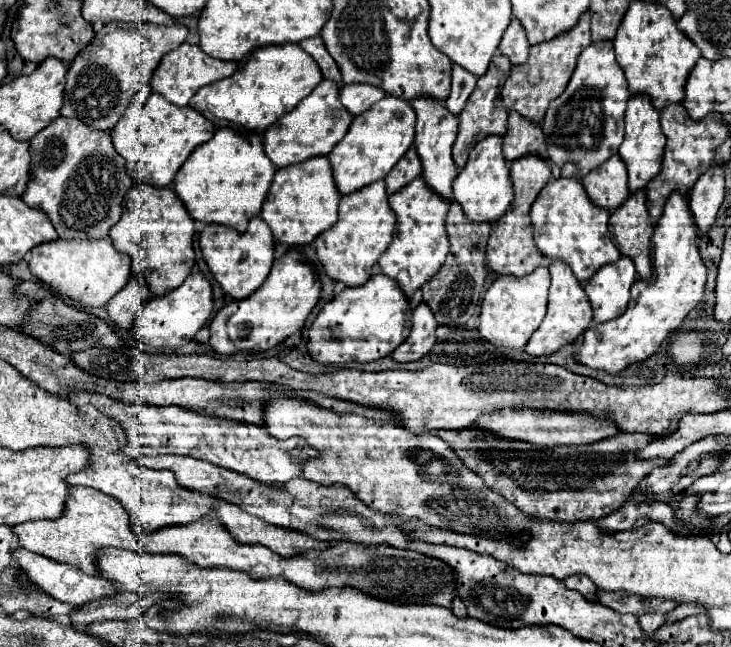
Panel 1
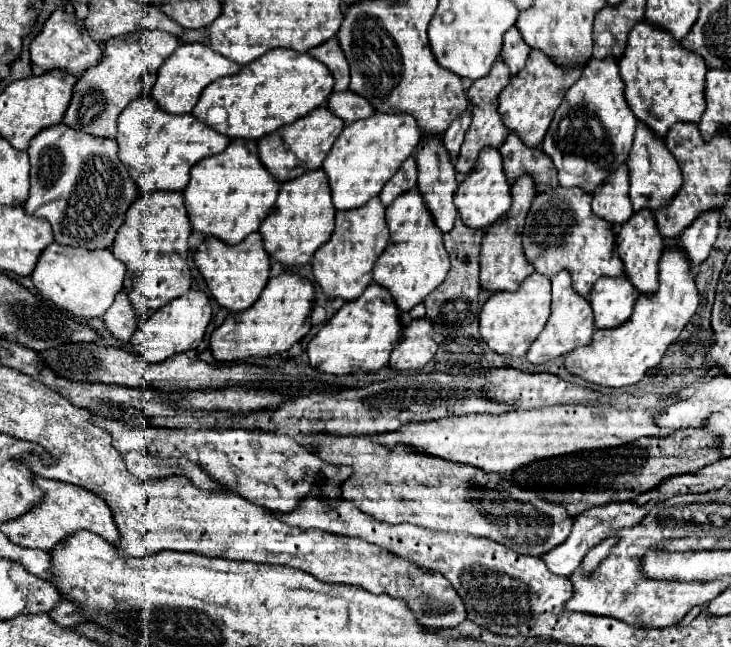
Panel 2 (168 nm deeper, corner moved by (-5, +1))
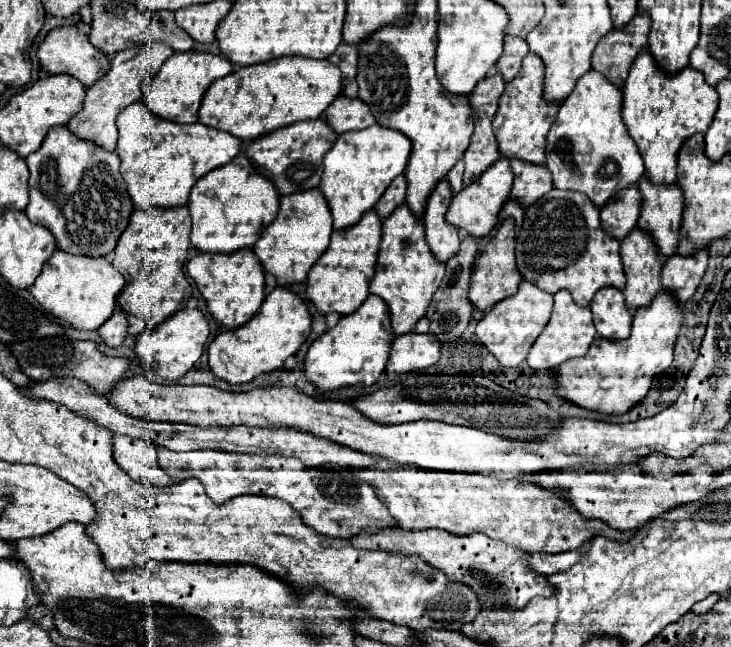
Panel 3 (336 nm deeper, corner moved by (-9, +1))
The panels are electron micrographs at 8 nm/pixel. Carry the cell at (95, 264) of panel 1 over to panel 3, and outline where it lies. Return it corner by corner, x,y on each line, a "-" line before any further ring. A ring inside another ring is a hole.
56,250
54,256
42,268
42,274
32,284
32,296
56,318
78,330
98,330
114,312
120,290
124,288
124,276
112,266
108,258
74,256

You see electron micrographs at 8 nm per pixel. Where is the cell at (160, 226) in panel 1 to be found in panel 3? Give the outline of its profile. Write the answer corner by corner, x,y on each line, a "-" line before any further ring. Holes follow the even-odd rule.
186,206
134,210
126,232
120,236
112,264
126,278
126,286
118,296
120,308
126,312
130,336
152,330
174,312
182,310
190,300
192,286
184,274
186,254
190,248
190,214

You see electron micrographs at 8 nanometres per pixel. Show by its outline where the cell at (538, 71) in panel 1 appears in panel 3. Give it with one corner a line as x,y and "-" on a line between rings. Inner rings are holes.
528,52
522,62
520,74
506,84
504,94
500,96
498,112
494,118
494,134
504,156
514,156
532,164
546,162
546,132
556,120
558,102
548,102
544,98
544,62
538,54

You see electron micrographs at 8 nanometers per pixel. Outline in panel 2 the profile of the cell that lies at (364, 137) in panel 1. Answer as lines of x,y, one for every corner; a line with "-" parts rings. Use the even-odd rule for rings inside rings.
374,114
366,120
346,124
322,166
328,176
334,208
354,210
364,206
370,198
378,196
384,184
398,172
402,162
408,156
412,156
418,142
420,142
418,124
414,124
410,116

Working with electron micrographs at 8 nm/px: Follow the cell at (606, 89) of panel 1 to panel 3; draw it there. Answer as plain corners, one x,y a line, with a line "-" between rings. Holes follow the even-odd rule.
598,70
586,72
578,82
572,94
560,106
558,118
548,132
546,144
546,166
554,176
554,188
560,190
576,190
584,192
596,206
604,206
616,192
622,188
636,184
644,172
642,156
630,134
626,132
626,124
622,120
622,90
602,76

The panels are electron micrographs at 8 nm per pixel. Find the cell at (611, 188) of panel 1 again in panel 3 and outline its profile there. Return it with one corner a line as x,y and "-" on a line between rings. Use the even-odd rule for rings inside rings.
632,184
630,188
624,188
606,208
600,208
600,220
602,228
608,232
608,236
614,236
622,240
630,228
636,226
636,220
640,216
640,192
638,186

